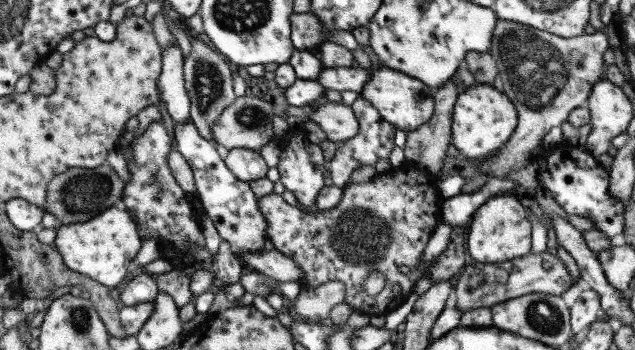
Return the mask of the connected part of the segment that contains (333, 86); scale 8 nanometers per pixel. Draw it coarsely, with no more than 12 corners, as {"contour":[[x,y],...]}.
{"contour":[[325,68],[315,79],[324,91],[359,91],[372,70]]}

